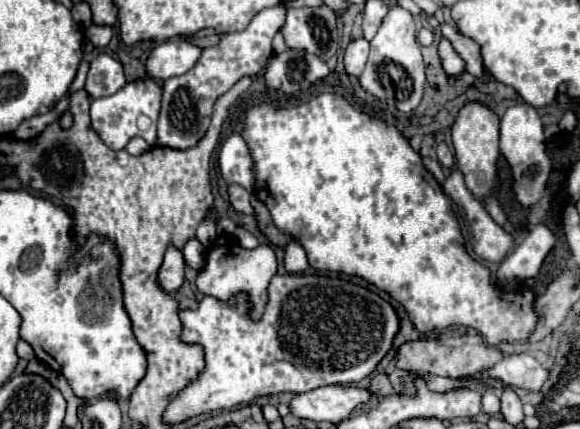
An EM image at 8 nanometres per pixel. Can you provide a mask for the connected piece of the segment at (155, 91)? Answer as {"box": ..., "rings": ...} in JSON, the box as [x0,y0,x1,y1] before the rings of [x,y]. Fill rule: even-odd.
{"box":[90,79,162,151],"rings":[[[138,79],[132,83],[126,83],[116,95],[110,97],[100,97],[94,99],[90,105],[90,119],[92,119],[92,127],[94,131],[100,135],[100,139],[114,151],[120,151],[126,147],[126,143],[132,137],[142,137],[146,139],[146,143],[150,147],[156,147],[158,143],[158,131],[156,131],[156,119],[158,119],[158,111],[160,111],[160,97],[162,97],[162,87],[154,81],[154,79]],[[140,115],[148,115],[152,119],[152,125],[146,131],[138,129],[138,117]]]}

